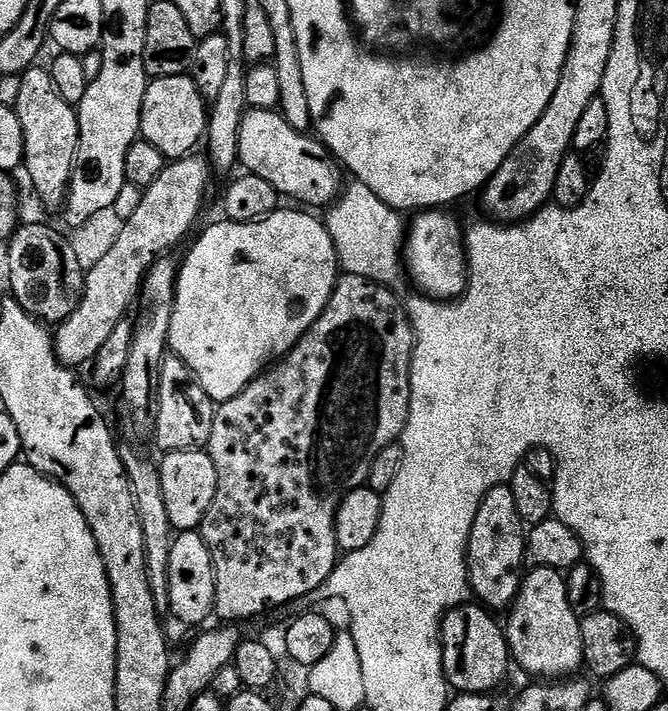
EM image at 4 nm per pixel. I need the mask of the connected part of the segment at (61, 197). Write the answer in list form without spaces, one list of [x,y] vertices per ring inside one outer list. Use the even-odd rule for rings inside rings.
[[[33,66],[20,77],[22,86],[18,90],[18,102],[15,104],[16,113],[22,122],[22,130],[26,138],[24,147],[23,171],[28,171],[28,176],[32,179],[32,188],[36,191],[36,196],[48,208],[59,209],[68,199],[70,185],[72,183],[72,171],[76,165],[76,151],[80,145],[80,123],[76,117],[77,109],[73,105],[66,103],[62,95],[54,86],[54,79],[47,67]]]

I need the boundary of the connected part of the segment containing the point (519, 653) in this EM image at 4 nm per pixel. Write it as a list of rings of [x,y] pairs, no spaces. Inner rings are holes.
[[[532,568],[520,581],[520,593],[516,595],[507,613],[506,635],[511,659],[532,678],[555,682],[581,671],[582,654],[581,617],[570,610],[566,598],[566,576],[554,568]]]

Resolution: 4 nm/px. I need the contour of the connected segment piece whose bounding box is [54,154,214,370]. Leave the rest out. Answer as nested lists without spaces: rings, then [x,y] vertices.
[[[196,154],[185,156],[183,160],[174,160],[165,166],[154,183],[143,189],[144,197],[142,202],[138,202],[138,210],[134,210],[134,214],[130,214],[130,218],[123,221],[123,228],[115,239],[114,246],[99,259],[99,263],[96,263],[93,269],[86,272],[85,292],[80,305],[58,324],[54,332],[56,356],[68,368],[80,370],[83,364],[84,367],[91,365],[98,350],[102,350],[102,345],[109,340],[114,326],[118,326],[118,322],[122,322],[129,315],[132,303],[141,295],[144,276],[159,260],[165,259],[171,253],[168,252],[171,248],[178,247],[188,235],[193,235],[192,227],[204,208],[204,199],[208,196],[208,183],[211,182],[212,176],[214,177],[207,159],[200,157],[199,160],[198,157]]]

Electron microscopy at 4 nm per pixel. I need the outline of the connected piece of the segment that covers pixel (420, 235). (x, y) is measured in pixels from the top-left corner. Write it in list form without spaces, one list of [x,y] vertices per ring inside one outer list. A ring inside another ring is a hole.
[[[424,210],[415,217],[416,221],[411,221],[406,232],[406,243],[404,255],[402,257],[407,275],[410,280],[416,283],[417,293],[429,296],[431,300],[455,300],[464,295],[464,290],[468,286],[468,258],[464,247],[465,229],[460,229],[460,224],[452,216],[447,216],[444,210]]]

